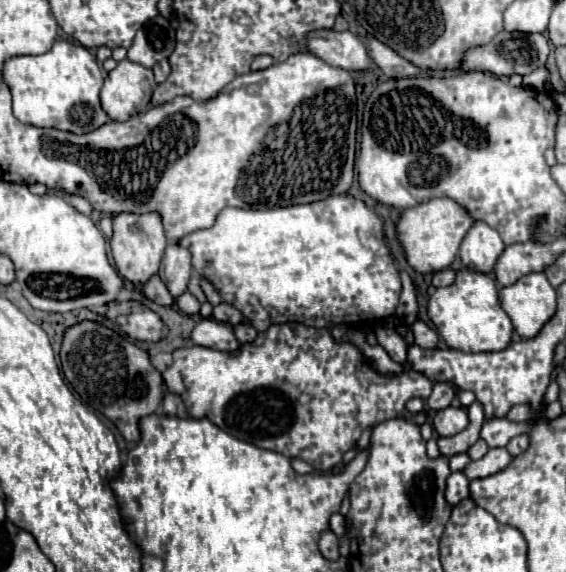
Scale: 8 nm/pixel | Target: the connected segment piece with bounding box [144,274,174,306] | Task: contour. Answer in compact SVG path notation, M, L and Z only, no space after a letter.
M154 274L146 284L144 284L144 296L154 300L156 304L162 304L162 306L170 306L174 302L174 298L170 296L170 292L166 290L164 282L158 278L158 274Z

